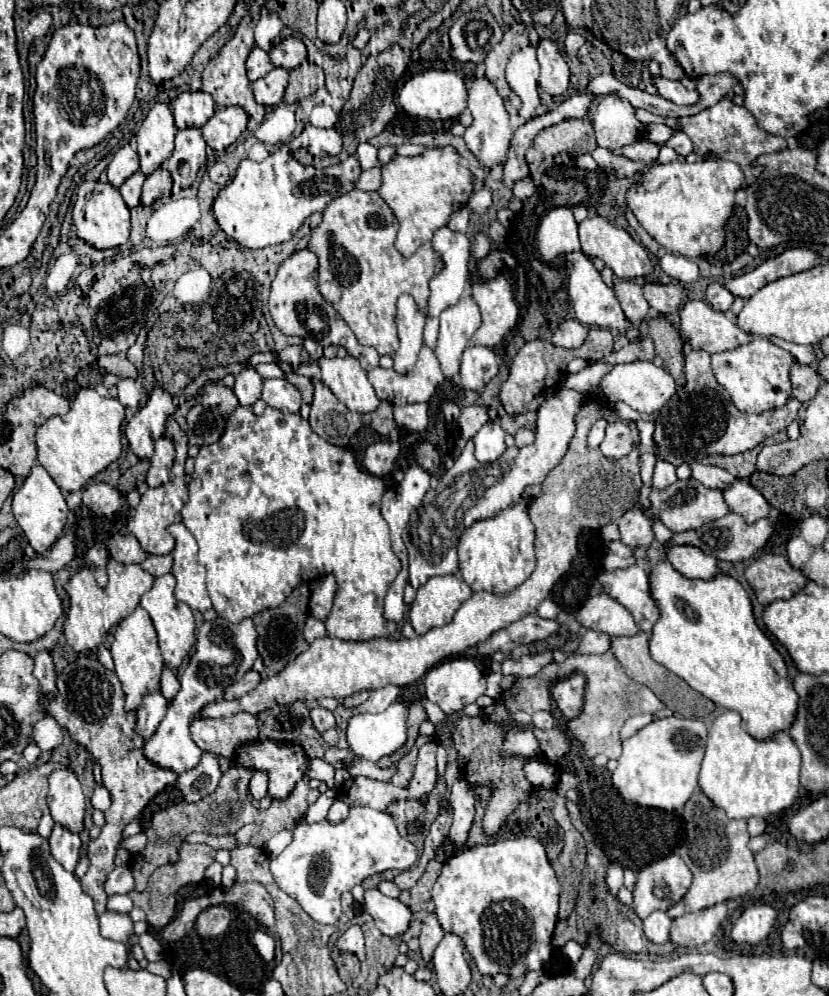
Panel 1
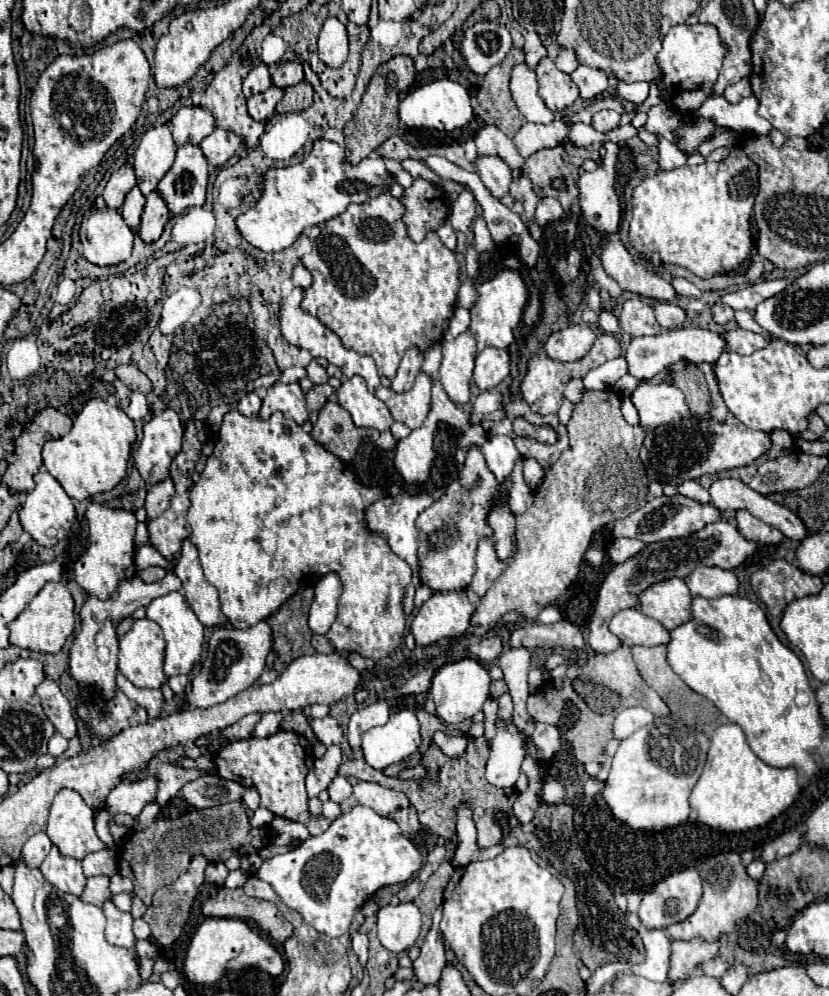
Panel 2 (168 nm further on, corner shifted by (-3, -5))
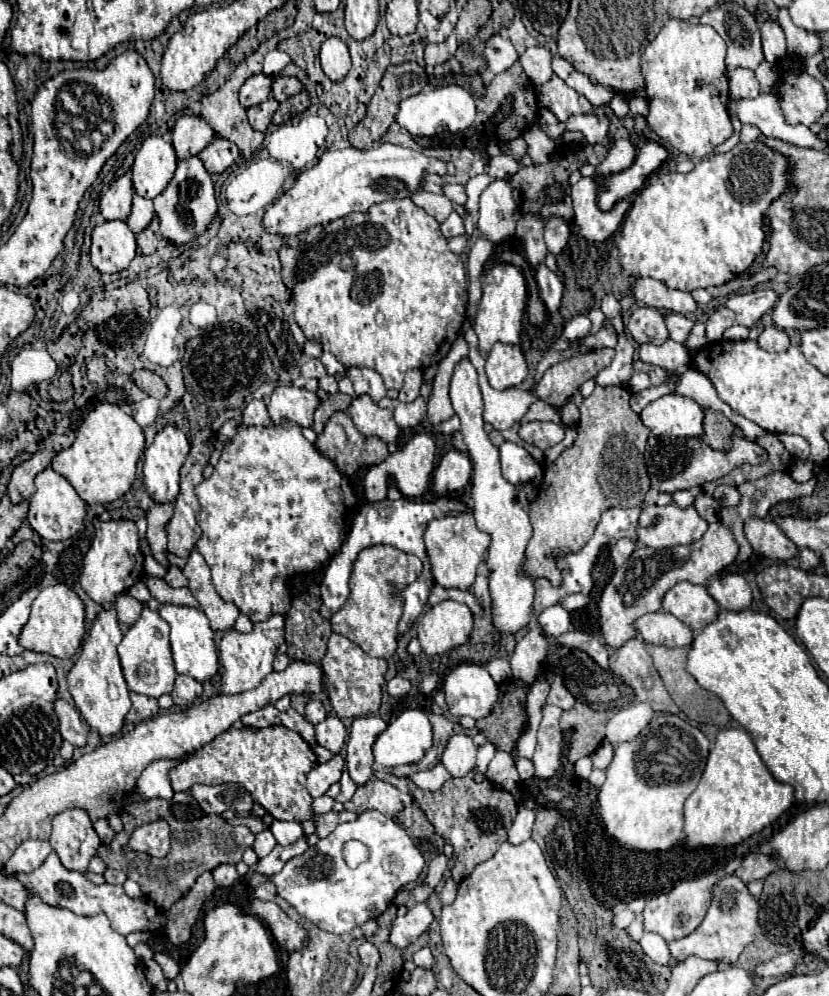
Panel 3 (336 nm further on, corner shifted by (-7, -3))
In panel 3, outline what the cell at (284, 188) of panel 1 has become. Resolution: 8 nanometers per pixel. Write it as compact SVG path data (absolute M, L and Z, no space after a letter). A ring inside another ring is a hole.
M379 144L369 150L345 148L345 150L325 150L321 160L299 174L293 188L281 194L265 212L263 226L267 232L281 236L297 236L311 226L329 224L351 212L367 212L369 206L395 198L409 198L421 190L425 174L455 174L453 162L443 162L439 158L425 156L422 151Z

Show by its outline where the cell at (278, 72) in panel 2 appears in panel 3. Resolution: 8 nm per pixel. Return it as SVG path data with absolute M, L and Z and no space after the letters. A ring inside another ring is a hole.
M279 76L273 80L273 86L271 86L271 94L277 102L285 102L287 98L299 94L303 90L301 82L297 78L289 78L289 76Z

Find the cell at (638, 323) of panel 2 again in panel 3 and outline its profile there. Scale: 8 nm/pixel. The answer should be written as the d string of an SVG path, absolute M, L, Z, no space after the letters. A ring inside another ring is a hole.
M643 306L643 308L637 308L635 312L631 312L627 330L631 332L631 336L637 344L649 342L649 344L659 346L669 338L663 314L657 308L649 308L649 306Z

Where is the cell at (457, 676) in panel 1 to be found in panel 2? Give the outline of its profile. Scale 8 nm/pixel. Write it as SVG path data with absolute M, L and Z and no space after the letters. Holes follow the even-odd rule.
M463 658L445 664L443 668L437 670L437 674L431 680L431 694L437 706L437 716L447 724L457 724L475 716L483 708L483 702L489 698L489 684L491 678L487 670L475 658Z

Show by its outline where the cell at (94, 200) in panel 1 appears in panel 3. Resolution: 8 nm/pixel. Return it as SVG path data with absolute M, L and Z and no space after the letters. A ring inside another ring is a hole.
M121 220L103 222L91 236L91 264L105 274L121 272L137 254L135 234Z

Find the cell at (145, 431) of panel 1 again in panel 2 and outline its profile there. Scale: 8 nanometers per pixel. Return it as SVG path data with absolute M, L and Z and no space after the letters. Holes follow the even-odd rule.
M165 408L143 426L143 438L135 448L135 466L145 482L167 478L173 456L181 450L183 426L175 410Z

